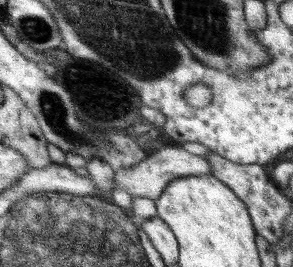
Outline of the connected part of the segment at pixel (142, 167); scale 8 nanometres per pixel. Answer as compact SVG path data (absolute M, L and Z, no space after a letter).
M167 146L160 150L154 150L150 156L135 166L114 172L114 190L127 190L133 199L147 197L153 201L160 197L166 189L166 185L174 179L190 176L205 175L211 173L211 166L203 156L197 156L187 152L181 147Z

